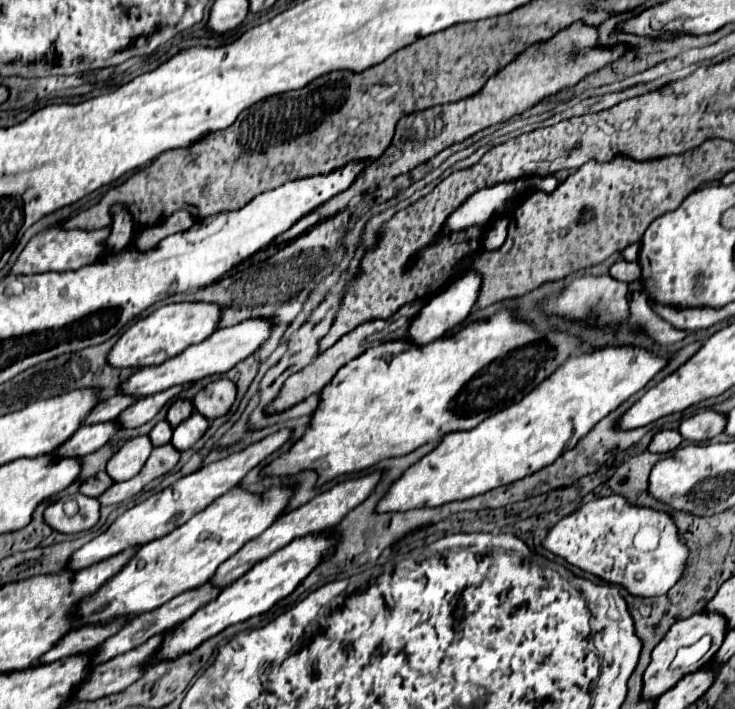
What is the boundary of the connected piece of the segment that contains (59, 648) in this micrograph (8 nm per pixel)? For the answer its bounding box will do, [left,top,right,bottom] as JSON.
[37,618,125,664]

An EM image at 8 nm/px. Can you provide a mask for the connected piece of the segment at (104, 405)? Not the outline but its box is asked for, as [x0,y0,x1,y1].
[85,394,135,424]

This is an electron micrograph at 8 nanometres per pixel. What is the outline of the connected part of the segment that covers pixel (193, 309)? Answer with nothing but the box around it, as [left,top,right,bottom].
[107,302,219,368]

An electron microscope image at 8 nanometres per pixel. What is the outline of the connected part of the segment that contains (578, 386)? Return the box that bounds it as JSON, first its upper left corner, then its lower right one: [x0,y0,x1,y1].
[377,346,667,512]

